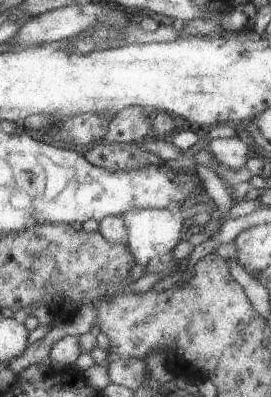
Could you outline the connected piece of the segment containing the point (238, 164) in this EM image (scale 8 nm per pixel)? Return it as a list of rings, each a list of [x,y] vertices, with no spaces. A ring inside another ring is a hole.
[[[241,135],[229,138],[214,138],[210,141],[209,150],[219,162],[233,170],[245,167],[247,159],[255,154],[249,141]]]

